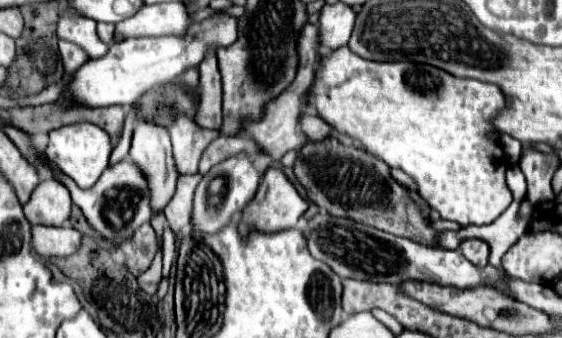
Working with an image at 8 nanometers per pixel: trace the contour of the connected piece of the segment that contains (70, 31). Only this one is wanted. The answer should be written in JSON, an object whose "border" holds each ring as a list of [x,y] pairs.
{"border":[[[62,17],[58,21],[58,37],[78,45],[88,57],[94,59],[102,57],[108,51],[108,45],[102,43],[96,35],[96,21],[86,17]]]}

